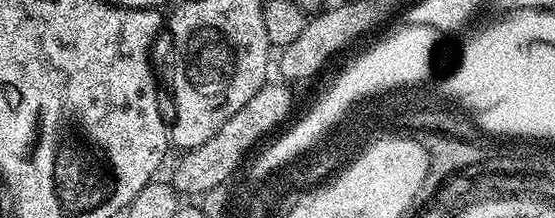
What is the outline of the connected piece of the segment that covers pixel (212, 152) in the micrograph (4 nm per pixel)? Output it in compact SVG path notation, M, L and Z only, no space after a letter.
M284 82L272 83L265 83L264 88L258 90L258 94L254 94L254 98L250 98L250 102L246 102L246 106L242 106L242 110L238 110L238 114L231 116L218 129L214 138L210 138L202 146L187 149L181 155L184 157L177 162L176 169L173 170L172 177L170 177L170 183L177 193L186 194L196 187L206 189L209 184L216 184L216 180L226 182L233 179L237 175L238 169L245 163L244 155L271 128L278 127L287 118L288 111L292 108L292 92L288 89L291 87Z

